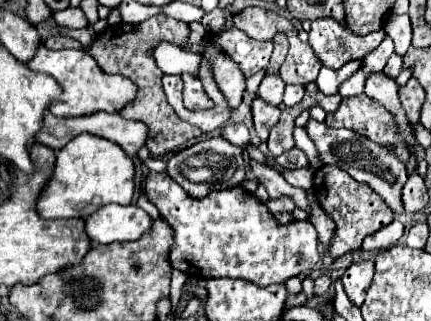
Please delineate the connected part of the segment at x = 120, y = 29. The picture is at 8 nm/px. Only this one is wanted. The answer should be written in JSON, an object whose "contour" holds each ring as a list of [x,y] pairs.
{"contour":[[[152,16],[150,20],[142,22],[142,24],[116,24],[110,26],[108,30],[104,30],[100,36],[96,36],[90,54],[96,58],[96,62],[102,66],[102,70],[106,70],[108,74],[120,74],[130,78],[136,86],[138,86],[138,94],[136,98],[130,102],[130,106],[126,106],[120,116],[122,118],[130,118],[130,120],[140,120],[148,126],[148,150],[154,156],[164,156],[172,150],[176,150],[178,146],[182,146],[188,140],[200,138],[202,130],[180,120],[176,116],[176,112],[172,110],[172,106],[168,106],[166,98],[164,98],[164,90],[162,90],[162,70],[156,68],[156,62],[152,58],[152,50],[158,42],[168,40],[176,46],[184,46],[188,40],[190,28],[188,24],[168,18],[168,16]]]}

